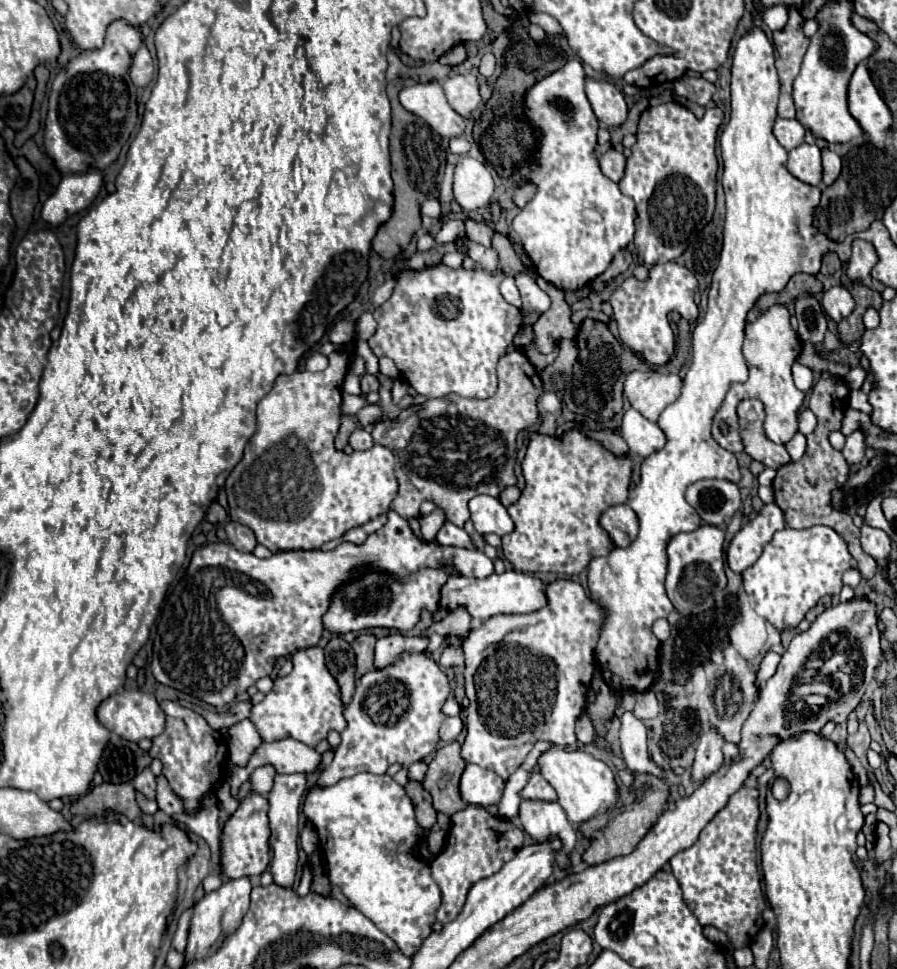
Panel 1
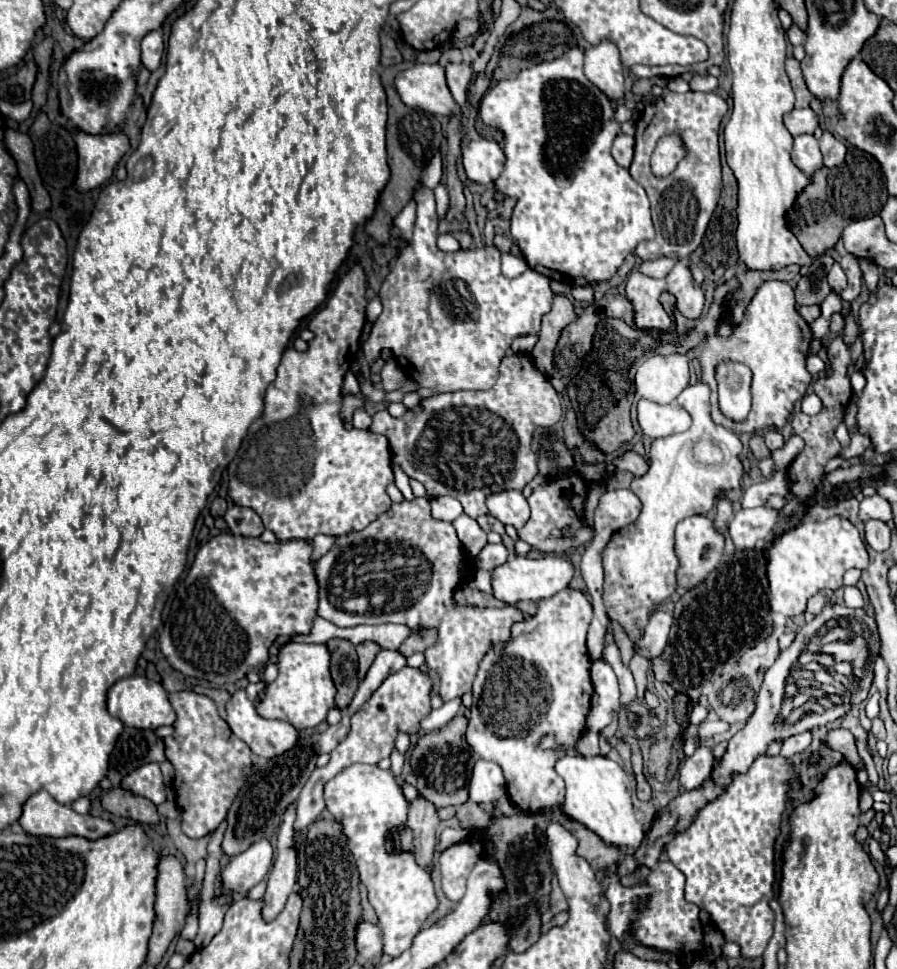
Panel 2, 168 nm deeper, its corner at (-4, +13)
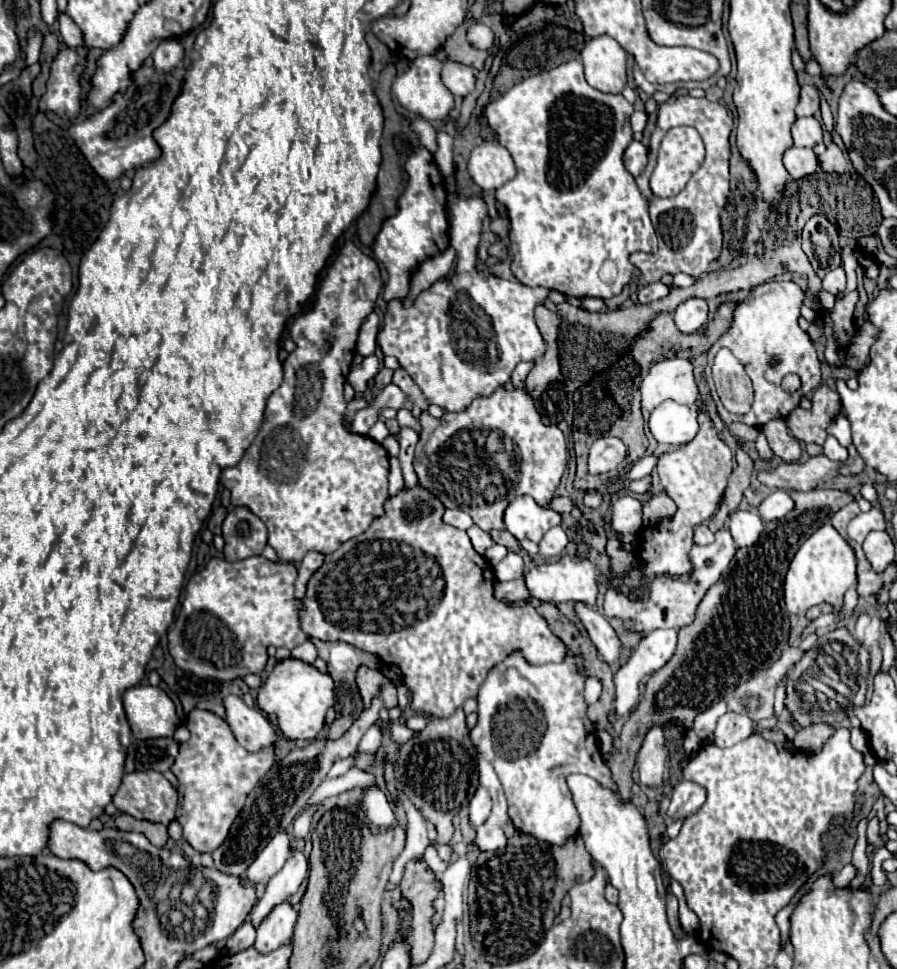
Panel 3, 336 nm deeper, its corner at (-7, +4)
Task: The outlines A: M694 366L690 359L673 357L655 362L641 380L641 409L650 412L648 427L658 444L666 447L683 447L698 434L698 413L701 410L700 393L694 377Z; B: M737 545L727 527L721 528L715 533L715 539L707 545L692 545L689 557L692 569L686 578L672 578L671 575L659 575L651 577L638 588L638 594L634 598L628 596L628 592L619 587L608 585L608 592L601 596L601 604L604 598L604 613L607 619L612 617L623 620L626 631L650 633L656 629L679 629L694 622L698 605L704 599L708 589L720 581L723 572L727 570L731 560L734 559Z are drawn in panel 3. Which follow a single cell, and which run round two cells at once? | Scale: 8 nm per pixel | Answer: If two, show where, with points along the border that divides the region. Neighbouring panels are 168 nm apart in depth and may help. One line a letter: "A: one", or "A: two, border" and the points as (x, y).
A: two, border (697, 406), (666, 399), (650, 413)
B: one

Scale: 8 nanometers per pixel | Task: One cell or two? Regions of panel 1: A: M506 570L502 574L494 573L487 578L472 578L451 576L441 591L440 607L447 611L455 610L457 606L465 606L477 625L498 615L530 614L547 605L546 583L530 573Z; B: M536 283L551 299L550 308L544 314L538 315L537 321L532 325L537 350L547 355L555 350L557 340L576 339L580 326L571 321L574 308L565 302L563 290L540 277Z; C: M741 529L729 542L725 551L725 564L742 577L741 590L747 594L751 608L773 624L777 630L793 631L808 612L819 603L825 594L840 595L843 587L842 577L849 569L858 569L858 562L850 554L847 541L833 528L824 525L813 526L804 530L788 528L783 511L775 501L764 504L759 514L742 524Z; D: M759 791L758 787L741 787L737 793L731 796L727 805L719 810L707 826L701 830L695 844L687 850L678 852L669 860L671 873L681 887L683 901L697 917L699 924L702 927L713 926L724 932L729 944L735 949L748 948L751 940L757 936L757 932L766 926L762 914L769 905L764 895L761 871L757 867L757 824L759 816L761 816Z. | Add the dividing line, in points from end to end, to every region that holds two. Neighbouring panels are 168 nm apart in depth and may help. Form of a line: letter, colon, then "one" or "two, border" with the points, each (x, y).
A: one
B: one
C: two, border (786, 526), (779, 529), (772, 536), (762, 548), (756, 560), (741, 575)
D: one

